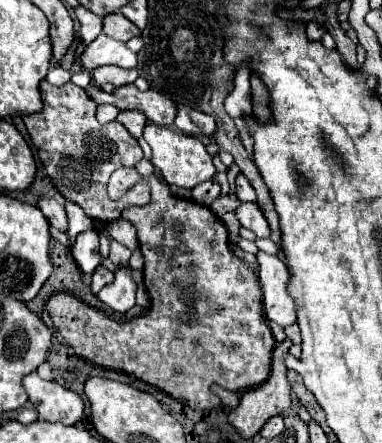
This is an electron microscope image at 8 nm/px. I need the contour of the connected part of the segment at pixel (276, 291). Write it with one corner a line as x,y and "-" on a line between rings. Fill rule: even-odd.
258,253
258,275
264,295
264,313
270,321
288,327
296,323
296,309
292,297
286,293
288,269
286,265
266,253

